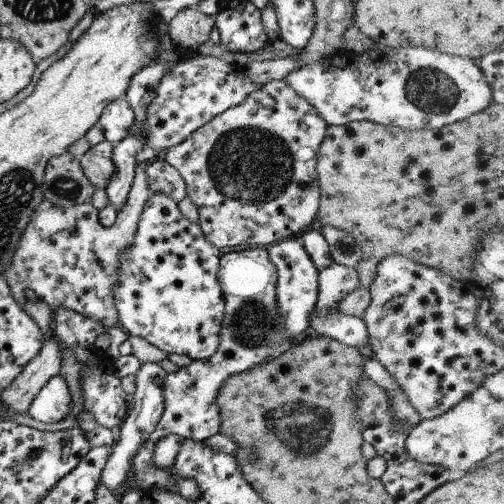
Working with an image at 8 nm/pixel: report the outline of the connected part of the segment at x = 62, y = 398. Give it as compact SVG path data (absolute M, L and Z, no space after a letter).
M55 375L39 389L26 413L37 422L58 422L71 412L70 404L65 380Z

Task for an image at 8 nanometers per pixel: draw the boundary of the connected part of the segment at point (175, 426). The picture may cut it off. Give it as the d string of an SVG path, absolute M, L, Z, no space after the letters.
M264 248L227 252L218 260L217 280L221 289L224 310L219 330L218 348L205 359L191 361L178 370L165 375L161 382L163 410L149 438L141 444L131 460L132 472L141 490L147 488L169 488L169 492L193 502L201 496L197 484L191 478L171 478L171 467L155 468L151 454L155 443L165 435L175 434L183 439L201 441L219 431L219 410L215 406L217 392L223 381L251 367L266 363L298 340L287 340L283 332L283 318L277 312L275 300L275 267L268 259Z

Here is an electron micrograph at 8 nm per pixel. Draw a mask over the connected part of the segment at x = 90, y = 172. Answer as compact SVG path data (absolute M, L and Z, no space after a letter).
M103 140L89 147L80 157L79 166L83 176L95 189L104 189L113 176L113 164L111 162L112 144Z

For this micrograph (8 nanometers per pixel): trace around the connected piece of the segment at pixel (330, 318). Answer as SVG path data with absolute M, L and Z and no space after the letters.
M331 312L325 316L309 317L309 333L332 338L343 346L353 347L367 345L367 329L358 316Z

